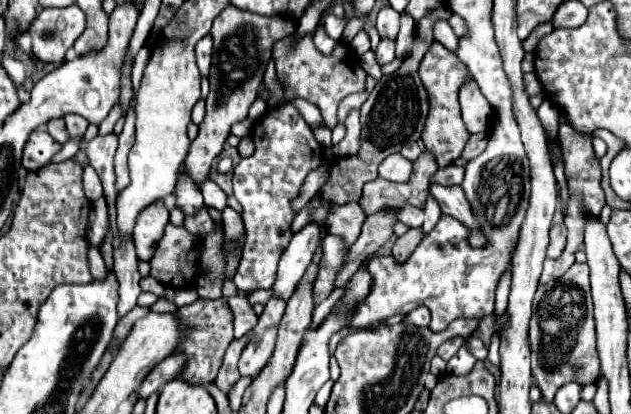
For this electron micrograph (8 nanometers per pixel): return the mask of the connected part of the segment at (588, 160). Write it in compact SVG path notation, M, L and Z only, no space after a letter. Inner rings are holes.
M561 115L561 127L559 127L559 143L563 149L563 161L565 161L565 177L567 177L567 189L569 189L569 201L567 201L567 209L565 209L565 225L567 225L567 247L563 251L563 255L559 259L545 259L543 265L543 273L539 283L549 283L551 279L561 277L573 263L575 263L575 253L581 249L583 245L583 231L585 231L585 217L599 217L601 209L605 205L605 193L601 189L601 165L599 159L593 153L593 145L591 139L577 133L573 127L569 127L569 123L565 121L565 117Z

